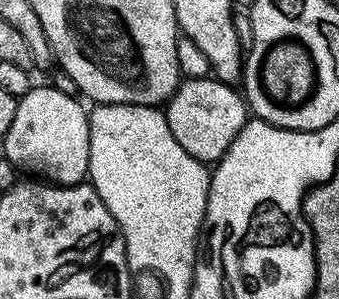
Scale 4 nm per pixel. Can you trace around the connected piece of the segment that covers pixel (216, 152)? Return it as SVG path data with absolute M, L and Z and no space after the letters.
M204 75L194 80L182 79L163 111L167 126L171 126L171 134L175 134L175 142L179 142L179 146L183 146L191 158L206 166L213 166L223 158L231 142L235 142L251 113L244 95L234 85L225 84L212 75Z

